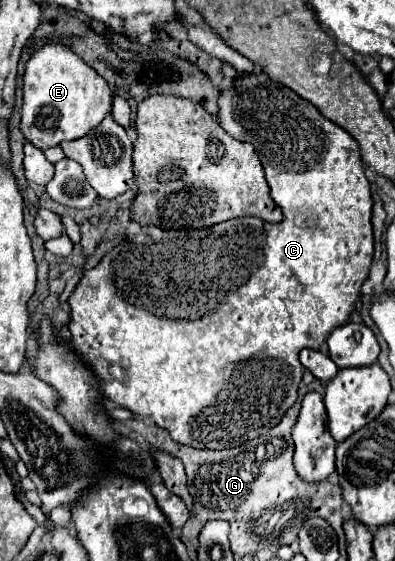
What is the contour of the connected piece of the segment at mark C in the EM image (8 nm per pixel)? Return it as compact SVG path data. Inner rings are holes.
M257 68L253 76L239 78L235 82L235 88L221 92L219 118L221 118L221 126L233 138L253 144L265 168L270 196L282 209L283 220L279 224L269 224L263 222L261 218L235 218L207 230L183 230L183 232L163 232L161 228L143 228L129 244L127 242L117 244L105 254L105 258L95 268L87 270L69 298L71 304L69 344L73 346L73 352L81 356L85 364L89 364L93 376L97 376L101 396L131 410L135 416L153 420L159 428L167 430L175 442L193 448L209 448L209 450L233 448L247 440L267 434L295 404L297 386L303 376L299 352L303 348L323 348L331 330L349 322L355 310L355 302L361 298L361 286L369 278L369 266L373 262L373 244L375 244L373 224L371 224L371 208L373 208L371 186L363 170L357 142L353 140L353 136L349 136L349 132L325 120L325 116L321 116L321 112L317 112L313 104L301 100L289 88L269 80L269 76L261 72L261 68Z

